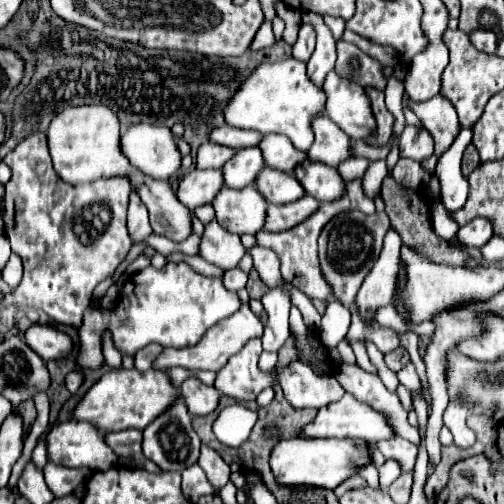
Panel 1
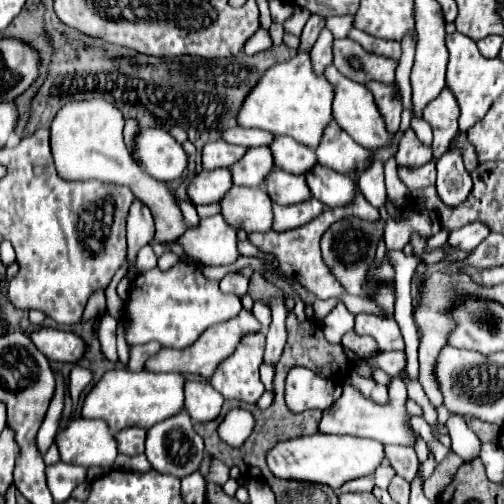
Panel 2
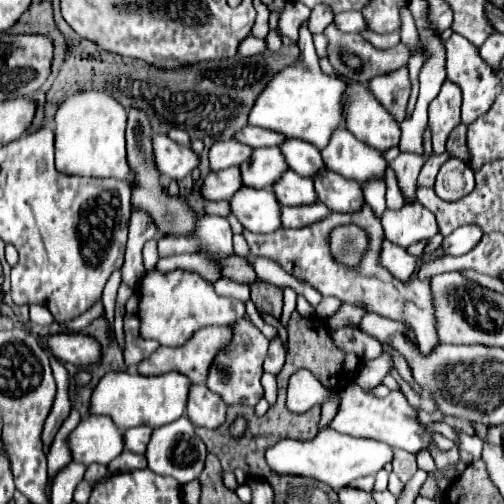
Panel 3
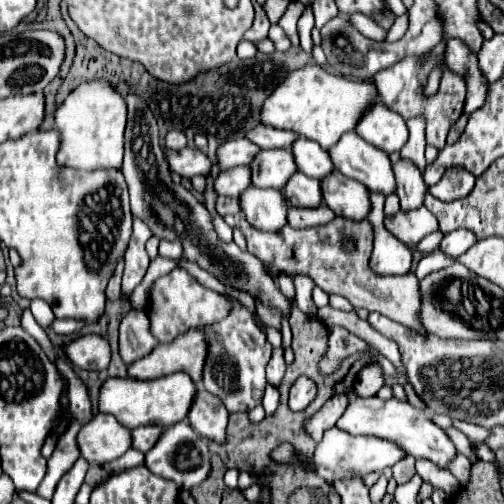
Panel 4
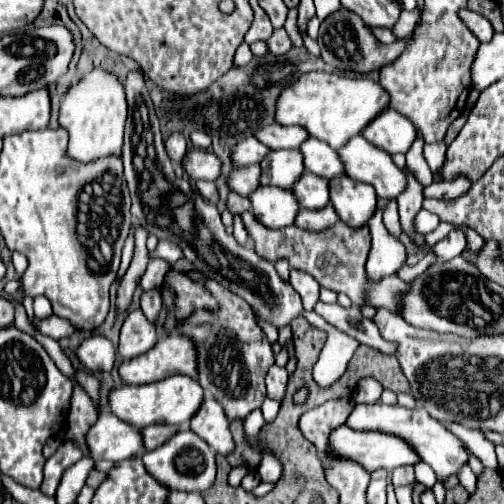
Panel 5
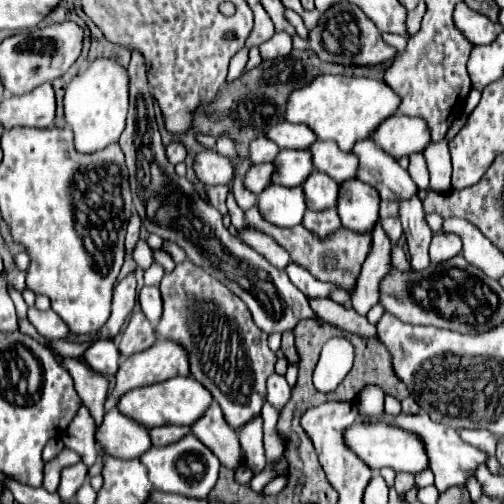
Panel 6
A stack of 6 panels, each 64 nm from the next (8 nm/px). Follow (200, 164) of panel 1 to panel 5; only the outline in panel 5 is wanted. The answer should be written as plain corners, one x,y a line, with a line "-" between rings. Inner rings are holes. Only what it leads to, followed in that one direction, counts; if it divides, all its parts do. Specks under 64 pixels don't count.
254,136
242,140
236,144
236,148
232,150
232,160
236,166
248,166
248,164
260,164
264,160
264,156
270,152
268,146
260,144
260,140
256,140

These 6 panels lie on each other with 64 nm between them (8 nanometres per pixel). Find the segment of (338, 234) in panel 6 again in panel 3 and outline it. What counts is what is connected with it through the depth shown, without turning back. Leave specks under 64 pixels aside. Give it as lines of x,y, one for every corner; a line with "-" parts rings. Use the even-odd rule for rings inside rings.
364,204
364,208
356,214
332,212
326,220
306,226
306,228
300,228
300,230
280,228
272,234
252,234
244,228
242,234
250,246
252,256
264,256
264,258
278,262
294,278
304,280
304,282
312,284
314,288
318,288
322,296
336,296
342,302
348,302
348,304
360,306
360,308
364,306
368,312
376,312
384,318
398,320
398,322
410,326
416,332
416,340
424,354
428,354
440,342
438,334
436,334
430,278
426,278
426,280
416,278
416,280
400,282
392,274
388,274
388,270
380,268
378,252
380,252
380,244
384,238
384,230
382,230
380,220
368,208
368,204
-
340,224
356,224
356,226
364,228
364,232
368,232
368,238
370,238
368,252
364,252
364,256
356,268
344,268
344,264
336,264
336,260
332,260
332,252
328,248
328,236
332,232
332,228
336,228

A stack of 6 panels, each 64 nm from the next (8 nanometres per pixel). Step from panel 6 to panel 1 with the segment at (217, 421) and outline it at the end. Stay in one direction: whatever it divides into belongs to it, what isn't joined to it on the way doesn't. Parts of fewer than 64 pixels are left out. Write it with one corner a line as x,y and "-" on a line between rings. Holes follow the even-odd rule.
188,378
186,382
182,382
180,392
192,416
208,416
218,408
220,392
214,386
204,386
196,378

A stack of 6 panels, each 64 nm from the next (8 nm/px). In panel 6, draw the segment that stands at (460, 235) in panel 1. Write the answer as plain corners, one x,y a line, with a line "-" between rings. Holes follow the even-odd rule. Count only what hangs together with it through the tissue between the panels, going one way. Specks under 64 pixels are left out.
434,234
432,244
430,244
430,260
432,262
444,262
450,260
452,256
460,254
462,250
462,240
456,234

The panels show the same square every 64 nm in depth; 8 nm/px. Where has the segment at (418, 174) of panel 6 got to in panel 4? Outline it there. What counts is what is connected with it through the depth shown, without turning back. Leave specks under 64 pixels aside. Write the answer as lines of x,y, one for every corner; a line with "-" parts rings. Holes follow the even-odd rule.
410,118
406,120
408,130
410,130
410,140
406,142
406,146
402,148
402,158
410,160
412,164
416,164
420,168
420,172
424,174
426,168
426,158
424,158
424,148
426,148
426,140
424,140
424,118

